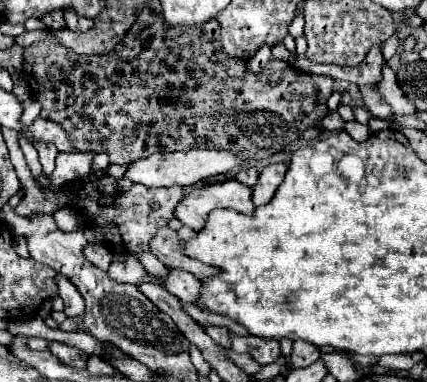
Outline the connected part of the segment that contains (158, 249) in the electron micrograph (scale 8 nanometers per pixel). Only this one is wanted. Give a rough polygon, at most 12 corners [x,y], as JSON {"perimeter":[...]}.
{"perimeter":[[161,227],[151,239],[151,253],[167,267],[193,273],[197,279],[221,275],[183,253],[185,241]]}

